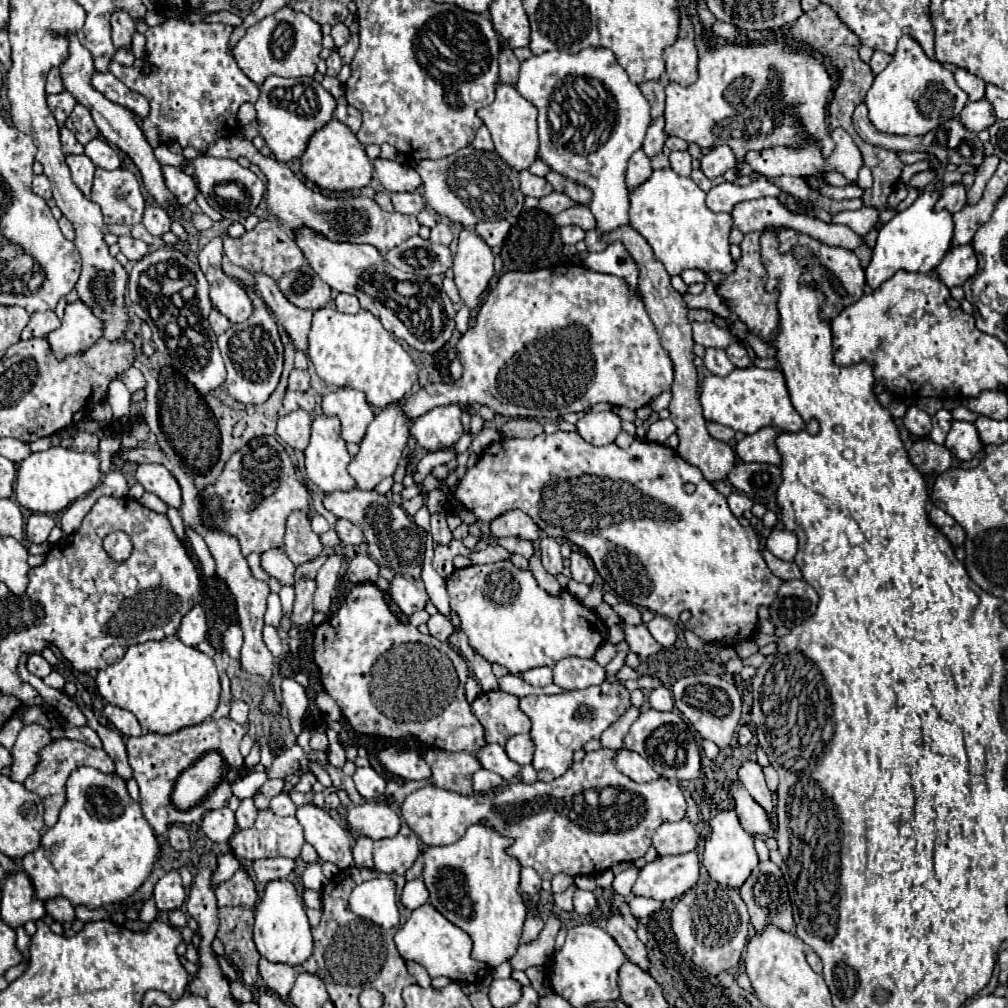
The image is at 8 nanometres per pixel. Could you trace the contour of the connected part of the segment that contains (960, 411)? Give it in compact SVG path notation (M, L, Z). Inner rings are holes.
M959 406L951 411L954 420L964 420L968 422L975 422L979 417L977 413L970 411L967 407Z

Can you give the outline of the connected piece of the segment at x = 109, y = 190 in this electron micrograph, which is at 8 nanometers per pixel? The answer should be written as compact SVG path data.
M96 169L90 199L100 205L106 223L140 223L146 207L138 179L126 169Z

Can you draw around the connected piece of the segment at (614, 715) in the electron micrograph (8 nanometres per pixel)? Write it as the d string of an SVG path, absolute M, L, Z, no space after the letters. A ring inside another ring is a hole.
M600 683L600 685L588 687L584 691L566 691L562 695L522 697L520 699L520 709L532 721L532 729L530 729L530 737L534 741L534 761L532 761L532 765L538 773L538 779L540 781L552 781L552 779L564 775L568 771L568 767L572 765L572 753L576 749L582 749L586 741L600 739L602 731L608 729L624 713L624 709L628 705L630 705L630 693L622 685L614 685L614 683Z

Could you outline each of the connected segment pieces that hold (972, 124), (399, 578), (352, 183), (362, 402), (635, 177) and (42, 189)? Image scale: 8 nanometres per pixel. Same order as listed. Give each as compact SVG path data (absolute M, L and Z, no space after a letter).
M988 99L968 101L960 113L960 119L966 129L976 131L976 133L980 133L982 129L988 129L996 121L994 111L992 111L992 103L988 103Z
M394 575L394 579L390 581L390 597L404 615L412 615L414 611L424 609L424 605L428 603L426 591L404 575Z
M330 119L324 127L312 133L300 161L302 161L302 173L308 181L316 183L322 189L332 189L332 191L360 189L370 183L374 171L372 161L364 151L364 145L338 119Z
M338 389L324 395L322 399L324 415L334 415L342 421L342 439L360 443L374 413L366 401L366 395L356 389Z
M636 151L630 161L628 161L628 169L626 169L626 185L628 189L634 189L638 187L640 183L644 183L652 173L652 167L650 167L650 157L644 155L644 151Z
M36 175L34 183L32 183L32 191L36 195L40 195L42 199L50 199L52 197L52 189L50 189L50 181L44 175Z

